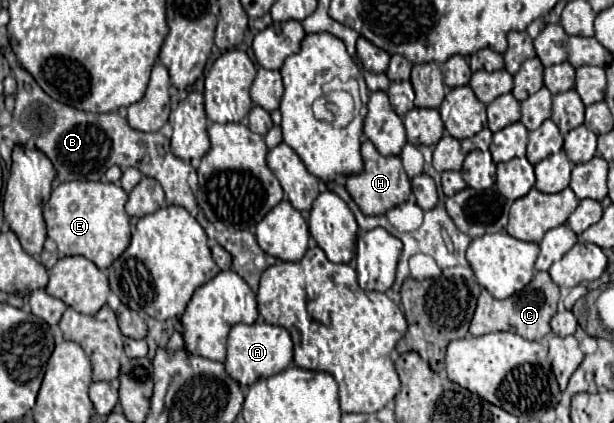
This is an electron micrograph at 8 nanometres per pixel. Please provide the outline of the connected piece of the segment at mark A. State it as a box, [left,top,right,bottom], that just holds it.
[226,322,292,388]

